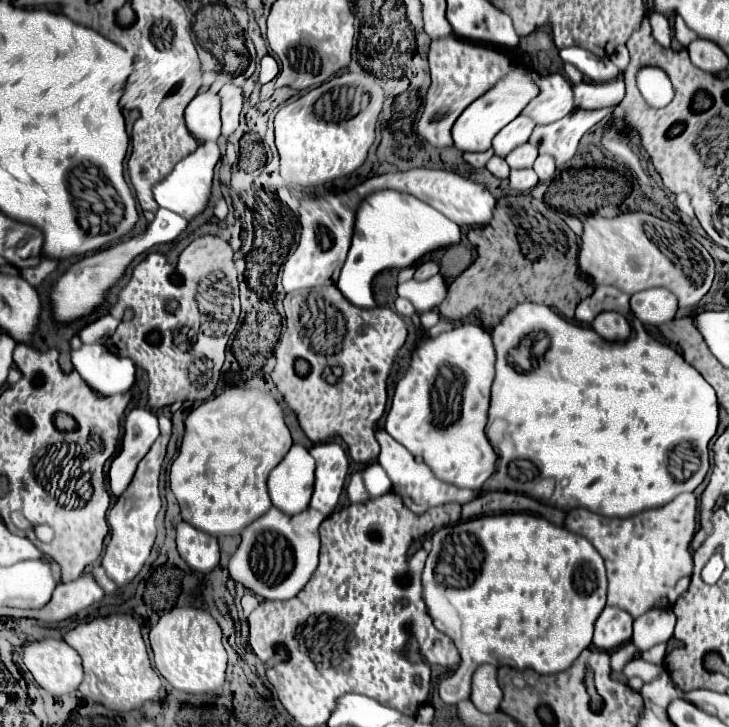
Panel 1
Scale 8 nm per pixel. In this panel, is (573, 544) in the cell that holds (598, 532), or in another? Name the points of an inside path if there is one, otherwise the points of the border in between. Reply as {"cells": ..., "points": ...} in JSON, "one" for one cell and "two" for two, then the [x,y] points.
{"cells":"two","points":[[563,526],[573,533],[584,535],[593,544],[593,547],[597,548],[597,551],[604,559],[608,579],[606,606]]}

